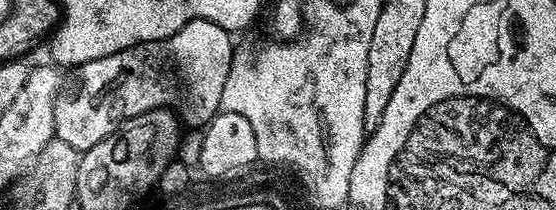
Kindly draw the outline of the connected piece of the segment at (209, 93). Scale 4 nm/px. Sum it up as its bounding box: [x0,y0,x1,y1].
[54,18,235,152]

